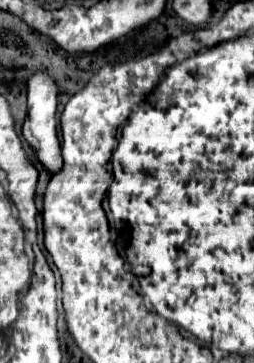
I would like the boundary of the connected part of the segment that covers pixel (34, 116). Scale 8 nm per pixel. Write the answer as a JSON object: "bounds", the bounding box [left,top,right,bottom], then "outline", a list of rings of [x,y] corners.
{"bounds":[23,69,61,173],"outline":[[[43,69],[35,71],[33,77],[29,77],[27,81],[27,89],[29,89],[29,113],[27,119],[23,123],[23,137],[27,139],[27,143],[35,149],[39,161],[45,165],[45,169],[49,173],[55,173],[57,169],[61,169],[61,149],[59,149],[59,137],[57,137],[57,81]]]}

